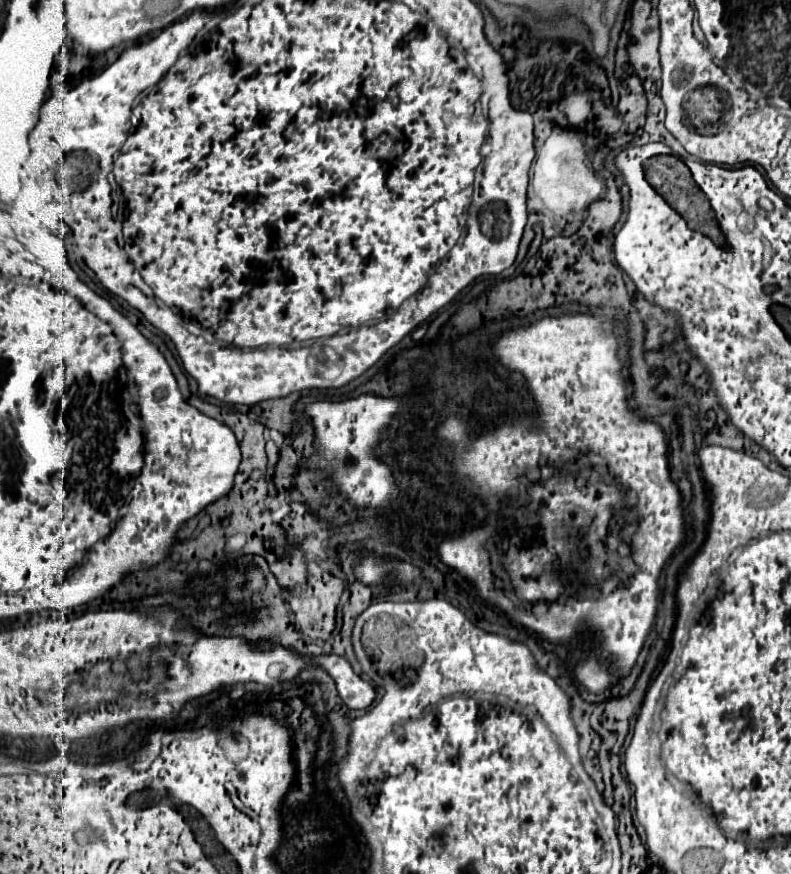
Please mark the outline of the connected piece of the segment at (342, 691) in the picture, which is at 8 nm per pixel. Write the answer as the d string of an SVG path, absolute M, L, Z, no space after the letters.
M321 655L321 657L313 657L311 661L315 665L323 665L327 669L327 673L335 679L337 691L349 709L367 709L373 703L373 699L377 695L375 685L363 681L351 669L347 659L343 659L339 655Z

